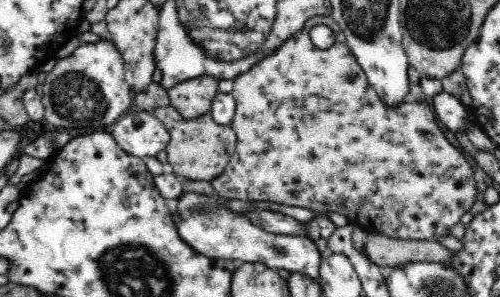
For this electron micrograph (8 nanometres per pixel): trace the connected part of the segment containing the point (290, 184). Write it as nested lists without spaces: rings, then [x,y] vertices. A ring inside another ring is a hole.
[[[313,16],[309,18],[305,22],[305,26],[295,35],[289,36],[273,54],[269,54],[263,60],[259,60],[257,64],[253,64],[247,72],[235,76],[233,82],[231,93],[235,97],[236,110],[230,125],[236,133],[236,148],[230,156],[225,170],[217,178],[210,181],[215,192],[225,200],[232,201],[235,198],[245,202],[263,200],[263,202],[277,202],[285,204],[285,206],[302,206],[317,213],[337,212],[337,214],[344,214],[350,222],[361,226],[369,233],[377,233],[395,239],[427,239],[431,241],[439,241],[439,236],[451,235],[449,229],[454,224],[459,223],[460,216],[463,216],[465,212],[469,212],[476,201],[477,187],[475,186],[476,181],[473,179],[475,166],[461,152],[461,149],[455,147],[445,138],[445,134],[437,125],[431,104],[426,101],[403,102],[403,104],[393,108],[385,104],[371,86],[365,71],[357,62],[341,27],[331,16]],[[319,24],[329,26],[335,32],[335,44],[332,44],[329,48],[320,49],[311,43],[309,30]]]

